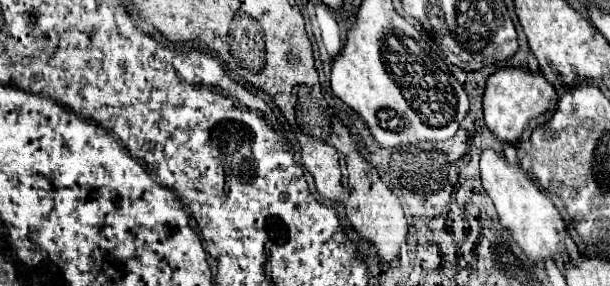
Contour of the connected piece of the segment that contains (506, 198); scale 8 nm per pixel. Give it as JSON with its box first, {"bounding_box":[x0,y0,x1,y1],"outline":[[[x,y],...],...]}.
{"bounding_box":[481,150,571,270],"outline":[[[485,150],[481,154],[481,182],[497,208],[501,226],[511,232],[515,244],[527,254],[527,258],[537,266],[545,266],[547,260],[553,260],[559,270],[565,270],[565,264],[571,262],[565,244],[567,226],[547,192],[541,192],[527,172],[509,164],[505,156],[499,156],[493,150]]]}

